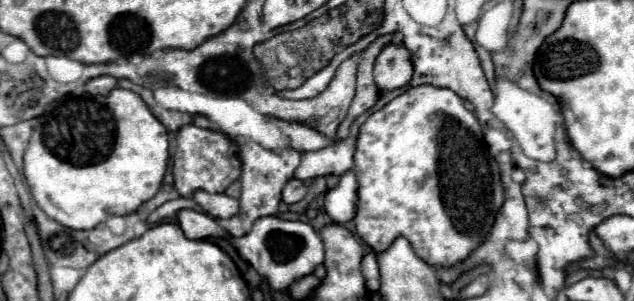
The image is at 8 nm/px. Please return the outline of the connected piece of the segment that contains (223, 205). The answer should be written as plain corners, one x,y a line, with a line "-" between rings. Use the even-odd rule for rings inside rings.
196,191
192,199
212,217
216,219
228,219
238,213
238,201
228,197
226,193
206,193
206,191

